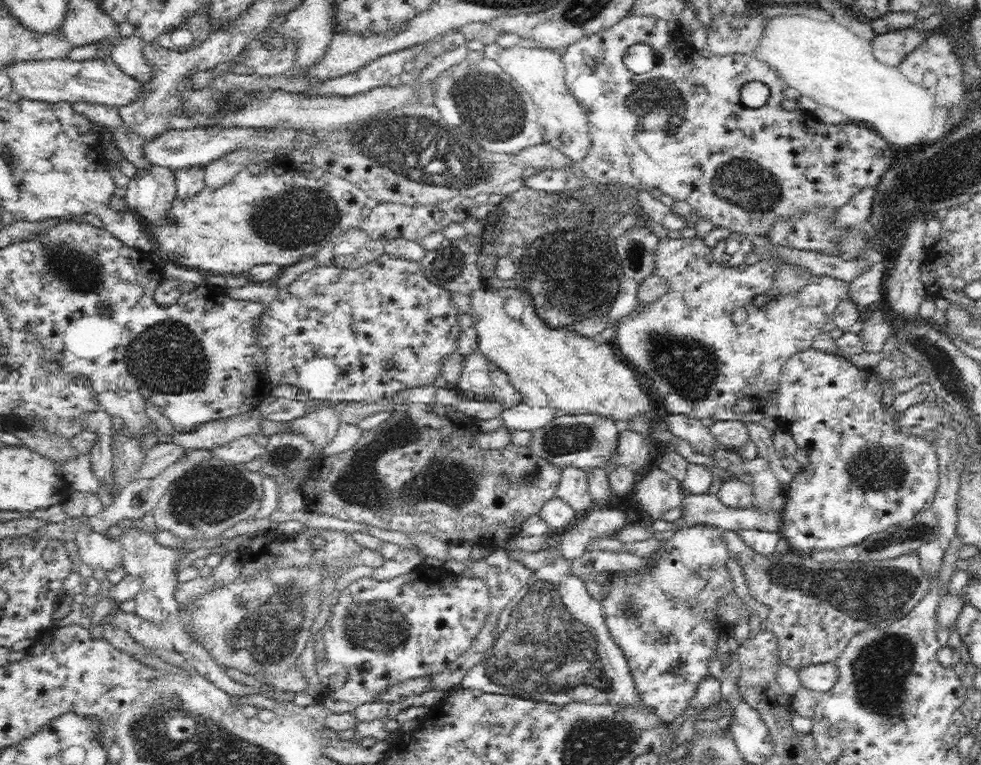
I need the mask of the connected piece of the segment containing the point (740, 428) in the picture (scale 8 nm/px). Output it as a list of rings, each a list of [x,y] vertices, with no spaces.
[[[736,419],[731,421],[718,421],[709,423],[710,436],[715,442],[725,448],[732,448],[736,451],[750,451],[748,427]]]

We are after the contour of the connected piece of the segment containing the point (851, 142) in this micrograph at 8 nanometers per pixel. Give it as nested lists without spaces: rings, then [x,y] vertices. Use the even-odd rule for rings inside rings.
[[[631,13],[625,20],[620,21],[619,24],[612,26],[609,30],[595,36],[590,36],[588,39],[580,40],[575,44],[570,44],[568,48],[562,51],[563,59],[565,60],[569,73],[566,76],[566,85],[570,87],[572,96],[578,101],[580,108],[583,108],[583,111],[587,115],[586,133],[589,138],[588,144],[590,144],[587,154],[580,159],[569,161],[568,168],[570,168],[570,170],[576,170],[576,174],[590,176],[590,186],[593,185],[592,176],[594,176],[594,185],[599,186],[600,176],[612,176],[612,182],[614,182],[617,187],[623,186],[625,188],[631,188],[632,190],[651,190],[669,201],[688,201],[688,203],[692,205],[697,223],[706,224],[711,230],[719,232],[727,243],[730,239],[736,237],[749,240],[756,234],[764,235],[768,232],[773,220],[785,217],[795,210],[798,210],[800,207],[806,208],[817,204],[827,204],[840,209],[841,206],[844,206],[848,200],[852,198],[852,195],[855,195],[863,186],[870,185],[874,187],[875,184],[879,182],[880,177],[890,168],[892,158],[894,158],[892,154],[894,154],[895,151],[884,141],[884,139],[880,139],[880,136],[877,136],[876,132],[873,130],[860,124],[845,122],[824,114],[822,128],[812,128],[812,123],[804,120],[804,114],[794,114],[794,122],[788,122],[788,120],[792,118],[792,114],[790,114],[791,109],[784,110],[785,106],[782,106],[782,104],[791,101],[794,96],[791,93],[787,81],[776,68],[773,68],[770,64],[758,59],[756,56],[742,55],[742,66],[740,66],[738,60],[736,60],[736,55],[734,55],[734,60],[732,60],[730,55],[720,57],[719,55],[706,55],[704,53],[697,53],[696,56],[684,54],[684,52],[678,50],[678,46],[674,44],[674,38],[672,38],[672,32],[670,32],[670,30],[674,30],[674,28],[678,28],[676,19],[664,20],[659,17],[648,16],[646,13]],[[652,24],[656,24],[656,30],[654,30],[654,32],[664,32],[662,38],[660,38],[660,36],[658,36],[658,38],[652,36]],[[638,44],[650,46],[654,51],[656,51],[656,44],[662,48],[662,54],[658,53],[658,58],[661,60],[656,64],[654,74],[652,74],[652,72],[640,75],[634,74],[634,72],[631,72],[625,66],[624,56]],[[724,60],[732,60],[732,74],[726,74],[726,72],[722,72],[722,70],[718,69],[718,64],[724,64]],[[662,74],[672,76],[672,82],[676,80],[676,86],[674,86],[676,94],[674,94],[674,96],[670,94],[670,88],[666,90],[666,88],[660,86],[660,84],[668,84],[666,78],[660,78]],[[738,80],[762,82],[770,91],[770,96],[768,97],[766,104],[760,108],[751,109],[742,103],[741,92],[746,84],[734,84],[734,82],[738,82]]]

